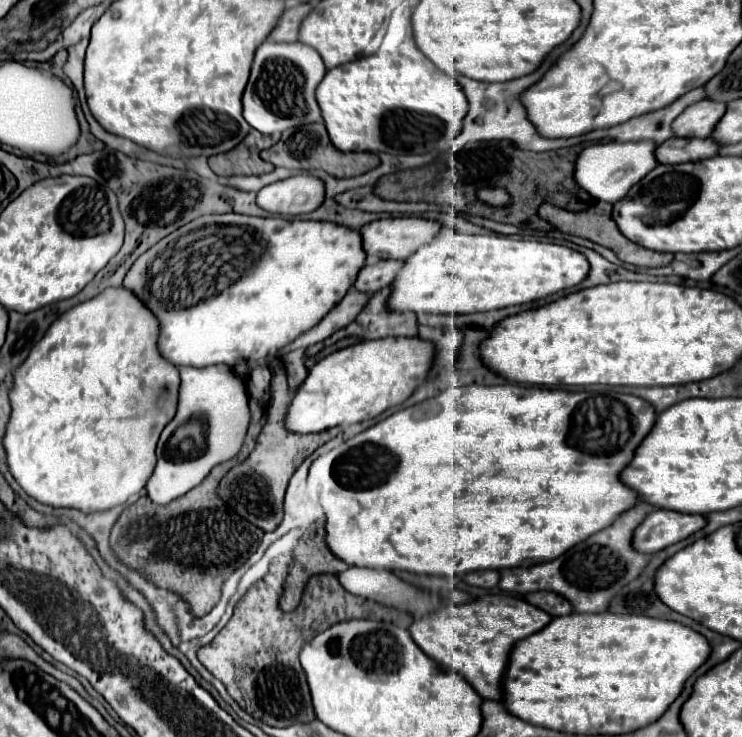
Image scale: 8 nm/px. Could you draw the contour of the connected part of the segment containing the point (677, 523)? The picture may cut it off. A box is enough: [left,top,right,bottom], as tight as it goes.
[633,510,707,554]

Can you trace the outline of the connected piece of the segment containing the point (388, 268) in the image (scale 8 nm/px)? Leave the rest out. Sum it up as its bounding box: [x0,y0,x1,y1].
[355,260,403,294]

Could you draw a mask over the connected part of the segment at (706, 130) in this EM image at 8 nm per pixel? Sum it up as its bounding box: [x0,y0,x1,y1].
[673,98,723,138]

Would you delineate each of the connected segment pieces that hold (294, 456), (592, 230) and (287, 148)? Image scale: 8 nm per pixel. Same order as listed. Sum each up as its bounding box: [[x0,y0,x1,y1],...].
[[219,364,339,532],[539,202,673,266],[261,122,379,178]]

